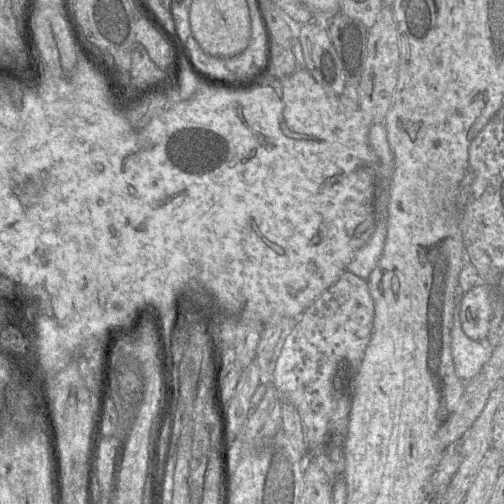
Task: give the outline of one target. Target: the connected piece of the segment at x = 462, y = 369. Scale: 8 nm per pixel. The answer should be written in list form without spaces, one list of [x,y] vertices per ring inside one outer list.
[[[458,309],[451,329],[451,351],[455,370],[464,381],[473,379],[480,372],[493,351],[486,341],[475,341],[464,333]]]

